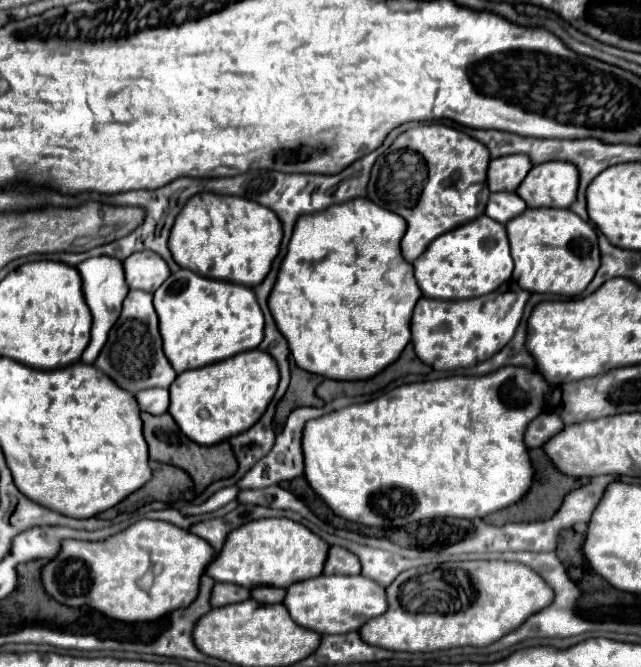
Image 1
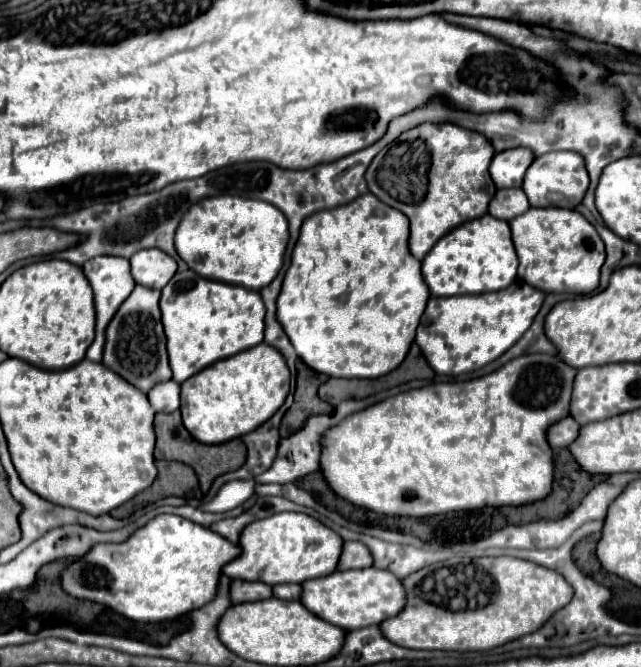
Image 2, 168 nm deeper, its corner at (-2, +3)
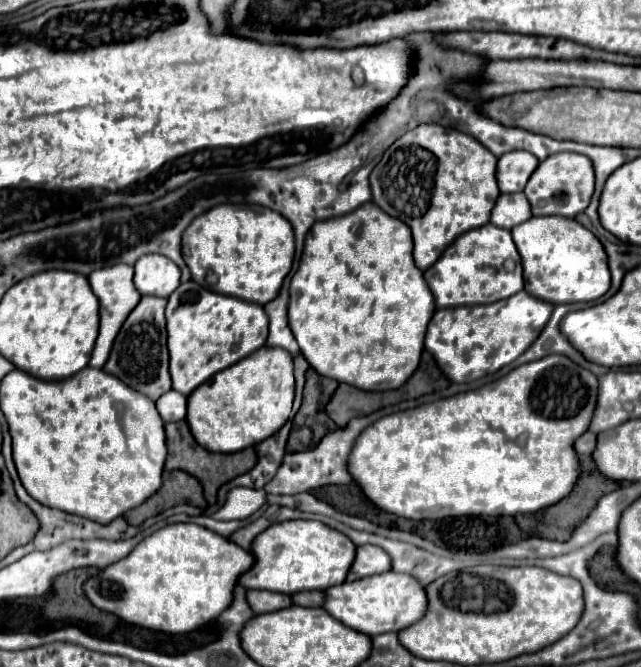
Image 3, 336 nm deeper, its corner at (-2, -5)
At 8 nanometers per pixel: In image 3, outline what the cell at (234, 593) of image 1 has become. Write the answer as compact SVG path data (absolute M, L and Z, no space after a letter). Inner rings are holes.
M248 591L246 597L248 597L248 605L254 611L254 615L286 609L292 605L290 595L274 593L274 591Z

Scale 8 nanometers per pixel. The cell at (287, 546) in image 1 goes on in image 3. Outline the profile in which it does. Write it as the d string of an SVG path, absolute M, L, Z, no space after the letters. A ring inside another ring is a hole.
M296 519L270 525L266 531L258 533L250 551L254 555L254 565L238 577L238 583L246 589L268 589L292 595L340 585L354 561L356 545L346 535L320 521Z

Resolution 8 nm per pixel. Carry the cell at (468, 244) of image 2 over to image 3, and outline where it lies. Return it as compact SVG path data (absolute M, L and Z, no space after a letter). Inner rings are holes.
M492 223L460 235L452 245L448 245L440 261L424 271L424 279L434 295L438 309L494 303L522 291L524 285L520 255L516 255L516 245L510 231Z

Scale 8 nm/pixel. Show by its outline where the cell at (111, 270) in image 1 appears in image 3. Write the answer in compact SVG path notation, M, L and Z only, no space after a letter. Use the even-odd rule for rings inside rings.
M110 265L108 269L98 269L96 273L88 275L90 287L100 301L100 331L98 331L98 339L96 339L92 357L90 357L92 367L98 367L98 369L104 367L110 347L112 347L112 341L114 341L120 325L124 323L124 317L128 317L128 313L140 301L140 293L136 291L136 287L132 283L132 275L134 275L134 269L130 265Z

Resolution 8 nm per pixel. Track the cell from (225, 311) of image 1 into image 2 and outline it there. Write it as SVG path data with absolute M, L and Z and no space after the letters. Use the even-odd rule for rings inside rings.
M192 269L176 273L162 289L162 324L168 339L170 369L176 383L184 383L204 367L232 357L264 341L264 303L258 291L240 285L202 279Z

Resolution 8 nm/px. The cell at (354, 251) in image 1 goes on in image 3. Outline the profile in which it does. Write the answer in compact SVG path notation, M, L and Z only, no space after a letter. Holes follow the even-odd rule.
M372 201L364 203L362 207L358 207L356 211L342 215L342 217L332 217L326 221L318 221L316 225L312 225L312 229L308 231L306 243L304 243L304 251L302 251L302 259L298 265L298 271L294 273L292 281L290 281L290 303L288 303L288 325L298 341L300 353L304 355L304 359L310 363L310 367L316 369L318 375L336 379L340 383L348 383L354 385L358 389L364 391L388 391L388 389L398 389L400 385L404 385L404 381L414 373L414 369L420 363L420 353L424 347L424 333L426 333L426 325L432 319L436 311L434 305L434 297L422 277L422 271L414 265L412 259L412 233L408 229L408 225L404 225L400 219L388 217L388 213L384 213L378 205L374 205Z

